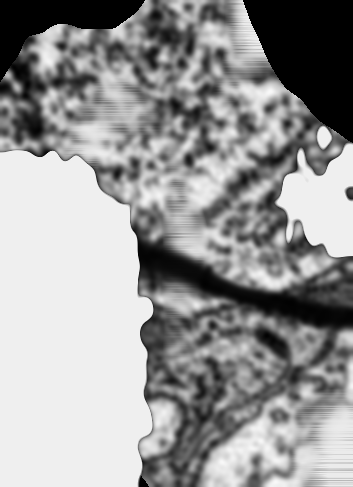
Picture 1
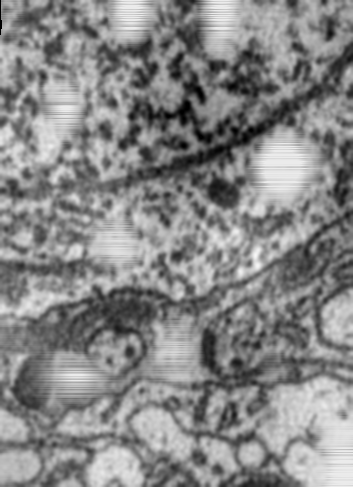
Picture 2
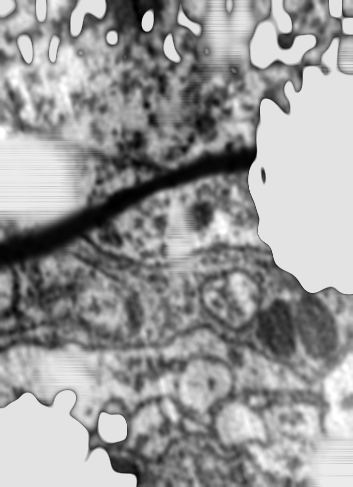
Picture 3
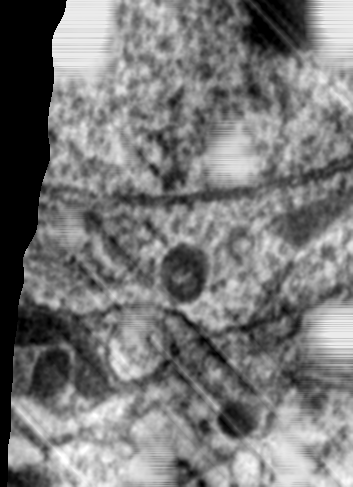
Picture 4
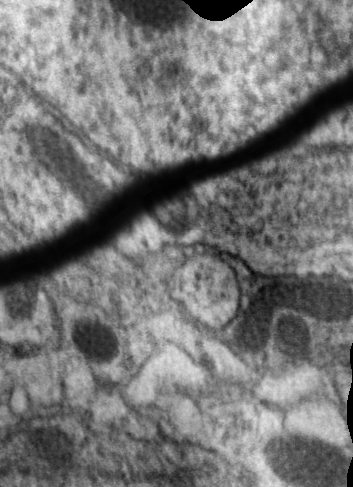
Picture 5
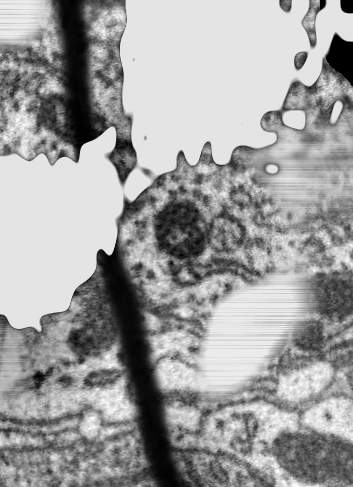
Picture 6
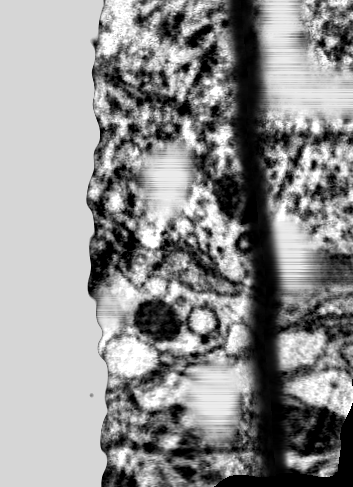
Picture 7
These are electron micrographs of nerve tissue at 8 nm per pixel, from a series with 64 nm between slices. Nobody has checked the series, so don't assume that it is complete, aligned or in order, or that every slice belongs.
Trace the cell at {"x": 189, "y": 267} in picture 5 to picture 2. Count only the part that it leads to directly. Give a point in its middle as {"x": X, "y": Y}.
{"x": 112, "y": 353}

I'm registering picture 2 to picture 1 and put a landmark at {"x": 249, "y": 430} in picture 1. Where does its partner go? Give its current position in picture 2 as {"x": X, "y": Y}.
{"x": 283, "y": 399}

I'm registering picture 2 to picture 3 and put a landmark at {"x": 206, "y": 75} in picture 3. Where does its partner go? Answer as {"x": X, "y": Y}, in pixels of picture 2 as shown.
{"x": 134, "y": 56}

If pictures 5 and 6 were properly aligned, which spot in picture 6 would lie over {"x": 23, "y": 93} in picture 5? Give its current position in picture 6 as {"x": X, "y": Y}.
{"x": 45, "y": 72}

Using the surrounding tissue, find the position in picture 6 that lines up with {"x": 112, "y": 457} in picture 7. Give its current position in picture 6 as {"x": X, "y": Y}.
{"x": 138, "y": 482}

